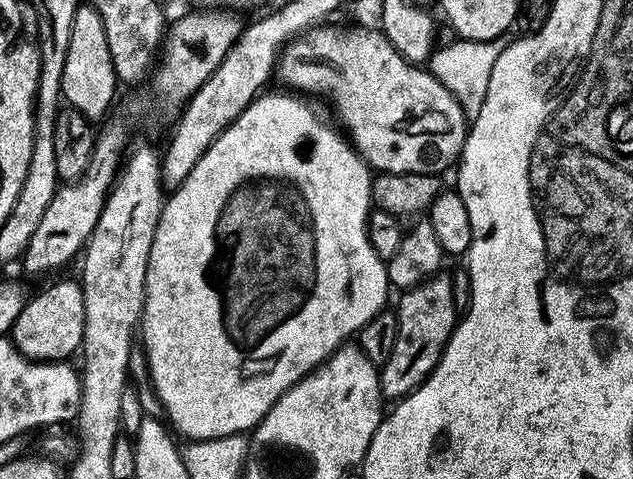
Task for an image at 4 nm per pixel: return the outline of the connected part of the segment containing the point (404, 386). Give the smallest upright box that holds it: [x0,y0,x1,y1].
[379,274,458,401]

